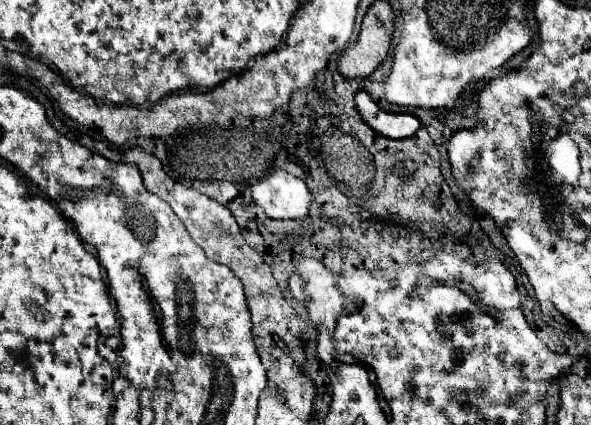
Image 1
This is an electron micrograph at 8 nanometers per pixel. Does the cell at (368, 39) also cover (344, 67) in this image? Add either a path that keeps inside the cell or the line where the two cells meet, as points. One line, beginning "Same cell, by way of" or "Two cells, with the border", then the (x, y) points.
Same cell, by way of (358, 53)

